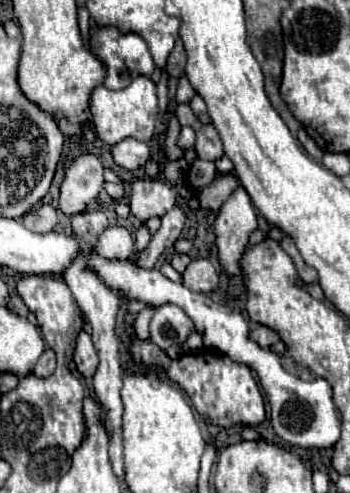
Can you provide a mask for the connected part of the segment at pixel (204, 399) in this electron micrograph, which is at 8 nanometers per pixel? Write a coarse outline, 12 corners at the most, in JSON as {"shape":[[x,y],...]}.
{"shape":[[135,341],[137,363],[163,367],[201,417],[229,427],[265,421],[251,369],[203,349],[169,359]]}

